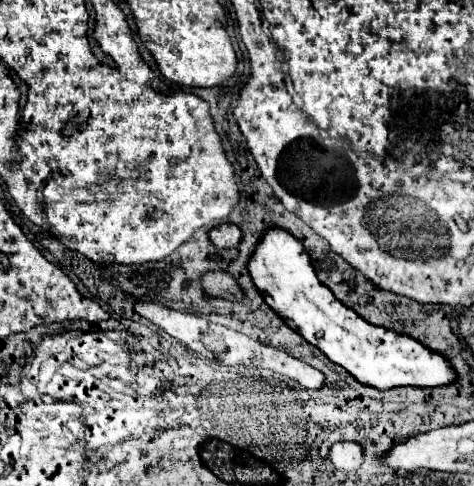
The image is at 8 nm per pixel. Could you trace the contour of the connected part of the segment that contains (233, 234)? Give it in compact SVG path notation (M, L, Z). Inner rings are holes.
M220 224L208 232L208 238L216 248L232 248L242 240L242 232L236 224Z

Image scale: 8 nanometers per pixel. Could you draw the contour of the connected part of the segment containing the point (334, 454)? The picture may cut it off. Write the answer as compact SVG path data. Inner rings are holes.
M338 442L330 448L330 460L338 470L356 470L362 464L362 448L354 442Z

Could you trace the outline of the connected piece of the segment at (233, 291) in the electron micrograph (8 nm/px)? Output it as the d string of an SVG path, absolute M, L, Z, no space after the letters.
M210 270L208 274L204 274L200 278L202 288L208 296L216 296L216 298L226 298L226 300L240 300L244 294L240 290L240 286L236 284L236 280L222 272L222 270Z

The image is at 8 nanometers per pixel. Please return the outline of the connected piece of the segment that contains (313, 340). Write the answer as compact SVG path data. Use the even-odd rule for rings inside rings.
M266 228L246 268L254 286L264 296L264 302L306 342L322 350L334 364L350 372L360 384L390 390L398 386L438 388L458 380L456 370L442 354L426 348L412 336L366 322L352 308L334 298L334 294L316 278L314 266L302 242L288 230Z

